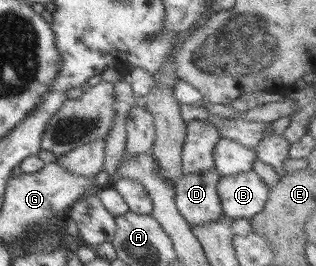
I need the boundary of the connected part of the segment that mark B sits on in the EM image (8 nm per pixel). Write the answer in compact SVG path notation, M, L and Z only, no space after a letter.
M253 170L233 176L222 176L217 183L224 217L253 218L265 208L270 189Z

